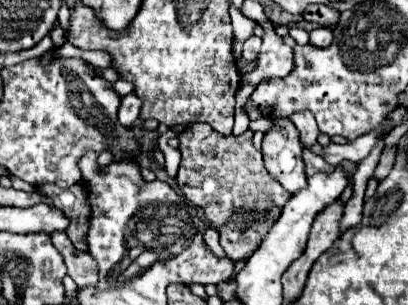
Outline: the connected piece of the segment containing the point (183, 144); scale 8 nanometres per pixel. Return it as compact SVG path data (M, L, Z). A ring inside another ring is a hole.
M191 124L185 132L179 134L179 152L181 152L181 166L177 172L179 190L189 202L203 208L205 218L217 226L217 232L221 236L221 246L223 250L229 250L229 258L233 262L237 262L237 258L249 258L253 254L253 248L257 250L261 238L265 238L265 234L269 232L269 226L279 218L283 204L291 198L291 194L269 176L263 164L263 156L259 150L255 150L251 138L253 138L251 130L243 132L241 136L233 134L223 136L215 132L209 124ZM249 198L255 200L253 212L249 212Z

